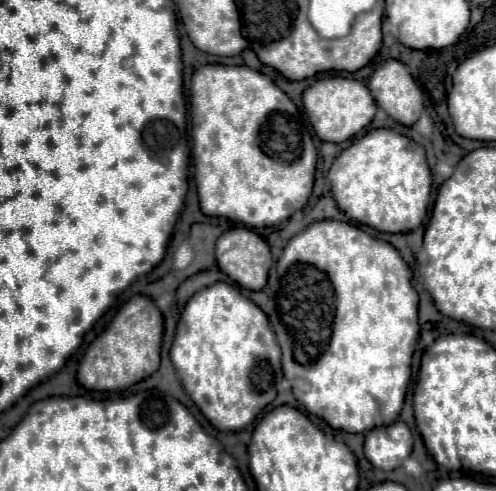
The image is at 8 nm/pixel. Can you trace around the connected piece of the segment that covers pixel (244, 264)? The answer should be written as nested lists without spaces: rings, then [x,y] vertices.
[[[241,226],[241,228],[233,228],[233,230],[227,230],[225,234],[221,234],[217,240],[215,256],[217,256],[217,264],[219,264],[221,272],[225,272],[239,286],[243,286],[247,290],[261,290],[265,286],[267,274],[271,268],[271,250],[265,244],[265,240],[259,234],[255,234],[253,230]]]

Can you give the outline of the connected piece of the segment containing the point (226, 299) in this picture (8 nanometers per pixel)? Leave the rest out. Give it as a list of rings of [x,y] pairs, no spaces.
[[[225,282],[207,286],[189,298],[177,324],[177,334],[171,346],[171,362],[183,382],[185,392],[199,406],[203,416],[221,432],[239,432],[251,424],[257,414],[273,402],[277,394],[275,382],[279,382],[283,376],[281,350],[267,316],[255,302],[241,296],[237,288]]]

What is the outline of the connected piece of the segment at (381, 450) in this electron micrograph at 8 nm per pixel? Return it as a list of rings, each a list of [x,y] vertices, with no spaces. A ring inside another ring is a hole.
[[[403,420],[391,426],[373,428],[365,434],[365,456],[381,470],[395,470],[411,454],[413,436]]]

